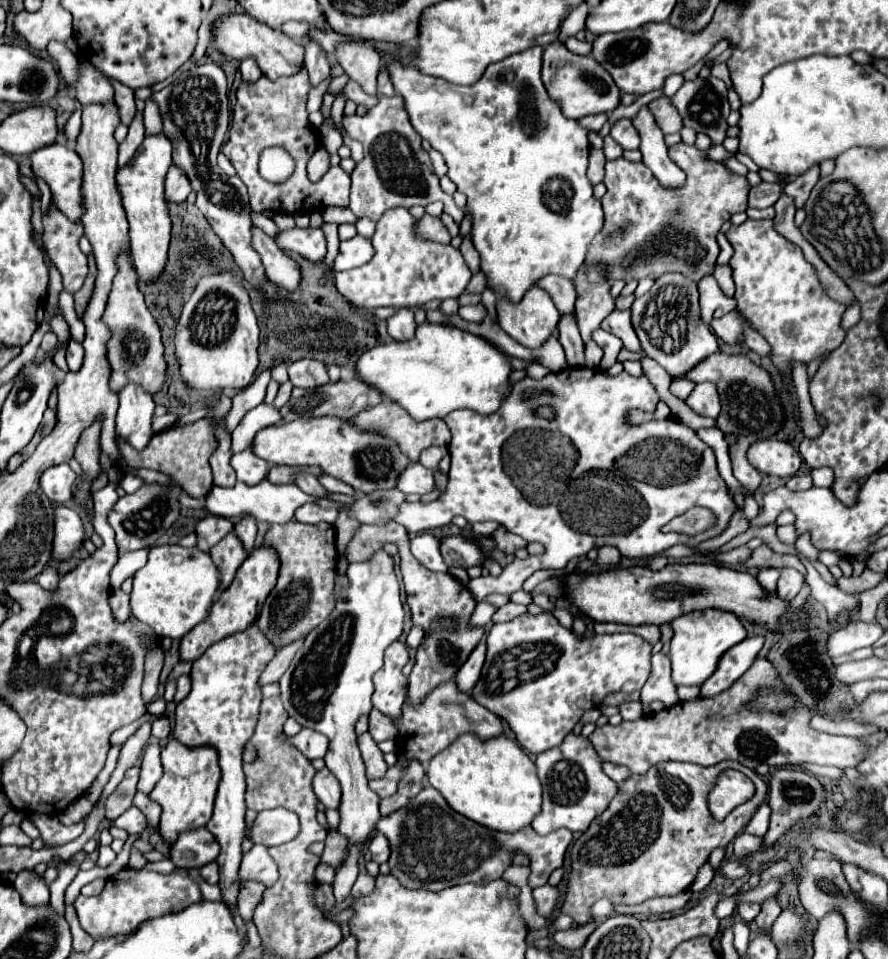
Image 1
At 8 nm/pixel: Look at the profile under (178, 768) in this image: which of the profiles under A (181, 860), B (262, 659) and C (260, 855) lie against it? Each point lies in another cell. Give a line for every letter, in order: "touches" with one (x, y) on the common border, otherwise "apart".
A: touches (187, 830)
B: touches (218, 765)
C: apart

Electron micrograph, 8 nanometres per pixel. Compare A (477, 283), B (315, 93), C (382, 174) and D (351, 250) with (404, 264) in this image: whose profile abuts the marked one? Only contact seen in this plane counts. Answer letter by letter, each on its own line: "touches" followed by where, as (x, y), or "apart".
A: touches (467, 283)
B: apart
C: touches (390, 208)
D: touches (362, 264)

